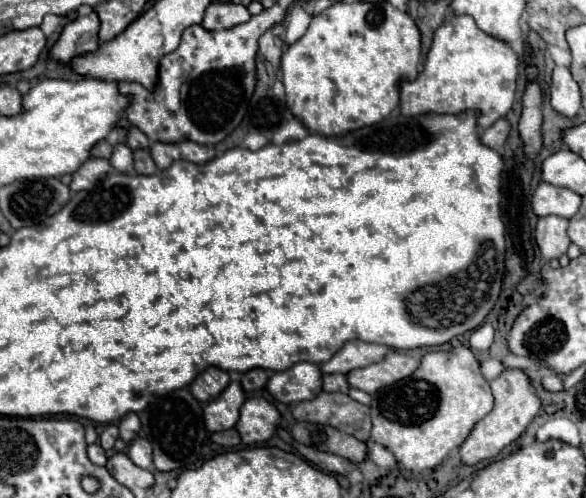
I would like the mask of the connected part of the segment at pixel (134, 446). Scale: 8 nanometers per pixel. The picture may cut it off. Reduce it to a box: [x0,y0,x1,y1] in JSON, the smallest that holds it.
[127,438,153,470]

